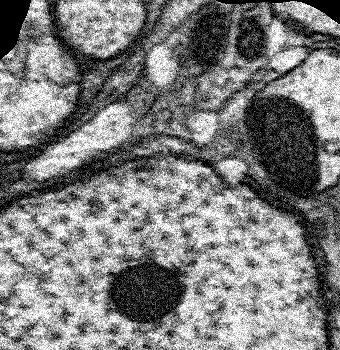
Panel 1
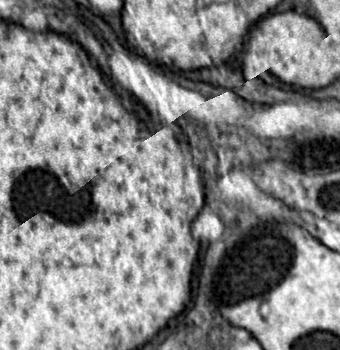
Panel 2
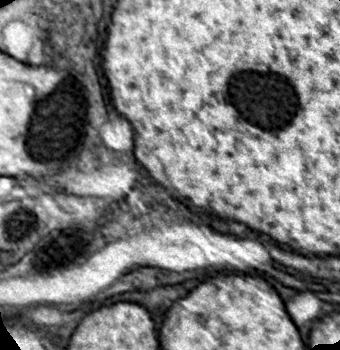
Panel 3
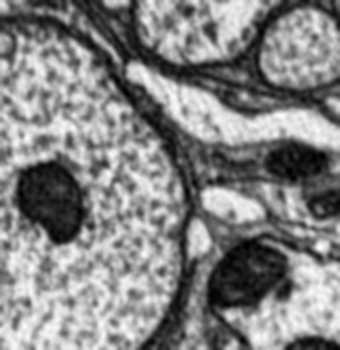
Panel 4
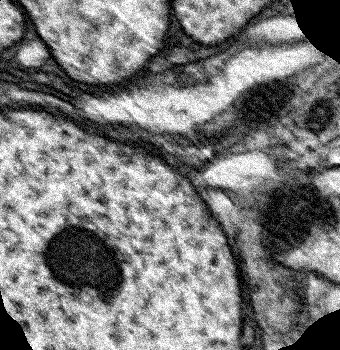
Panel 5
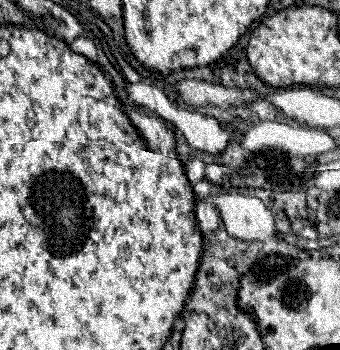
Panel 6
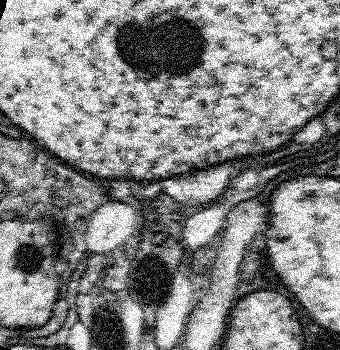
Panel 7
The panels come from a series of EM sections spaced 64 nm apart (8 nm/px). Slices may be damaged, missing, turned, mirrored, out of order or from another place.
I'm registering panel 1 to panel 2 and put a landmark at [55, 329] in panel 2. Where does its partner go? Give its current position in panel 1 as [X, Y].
[274, 349]

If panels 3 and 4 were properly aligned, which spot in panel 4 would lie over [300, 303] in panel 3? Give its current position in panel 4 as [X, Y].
[117, 0]

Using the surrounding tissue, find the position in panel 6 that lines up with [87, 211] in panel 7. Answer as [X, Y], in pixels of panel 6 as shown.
[237, 248]

